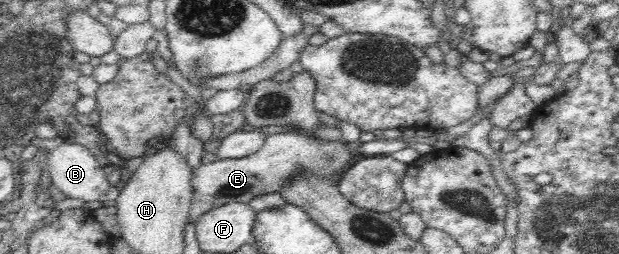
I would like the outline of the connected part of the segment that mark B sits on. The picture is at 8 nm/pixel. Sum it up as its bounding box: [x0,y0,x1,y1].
[44,141,121,207]

